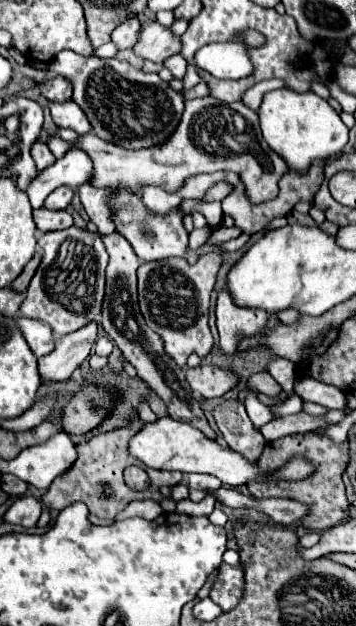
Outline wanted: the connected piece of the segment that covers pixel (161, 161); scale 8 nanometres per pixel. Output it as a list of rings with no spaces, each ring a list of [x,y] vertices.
[[[215,97],[185,101],[185,113],[179,123],[177,133],[171,139],[155,149],[139,149],[127,151],[119,145],[111,145],[109,141],[101,141],[95,133],[83,135],[77,141],[63,141],[51,137],[47,141],[49,149],[57,159],[61,159],[71,149],[83,149],[93,161],[91,179],[87,181],[93,187],[115,187],[127,185],[131,189],[153,183],[163,185],[169,191],[181,187],[187,177],[195,173],[213,173],[213,171],[235,171],[243,179],[247,193],[253,203],[271,201],[279,193],[279,177],[289,169],[283,157],[279,157],[263,139],[259,129],[257,113],[245,107],[241,101],[225,103]]]

